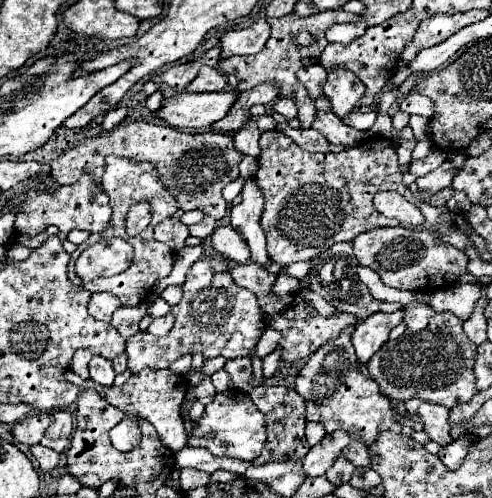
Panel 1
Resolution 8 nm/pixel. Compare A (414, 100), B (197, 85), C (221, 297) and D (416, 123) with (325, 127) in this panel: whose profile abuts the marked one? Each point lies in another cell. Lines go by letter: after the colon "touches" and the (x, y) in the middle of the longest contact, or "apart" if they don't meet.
A: apart
B: apart
C: apart
D: apart

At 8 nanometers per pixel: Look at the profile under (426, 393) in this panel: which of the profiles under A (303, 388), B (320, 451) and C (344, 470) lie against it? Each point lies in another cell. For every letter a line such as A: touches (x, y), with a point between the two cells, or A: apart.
A: touches (378, 386)
B: apart
C: apart

